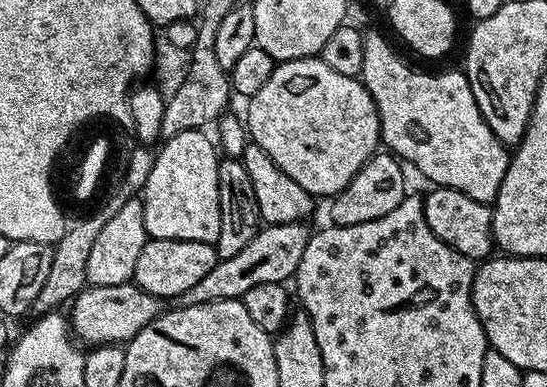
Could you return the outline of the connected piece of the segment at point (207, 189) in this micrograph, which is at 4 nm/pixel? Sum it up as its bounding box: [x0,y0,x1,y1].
[140,129,220,245]

